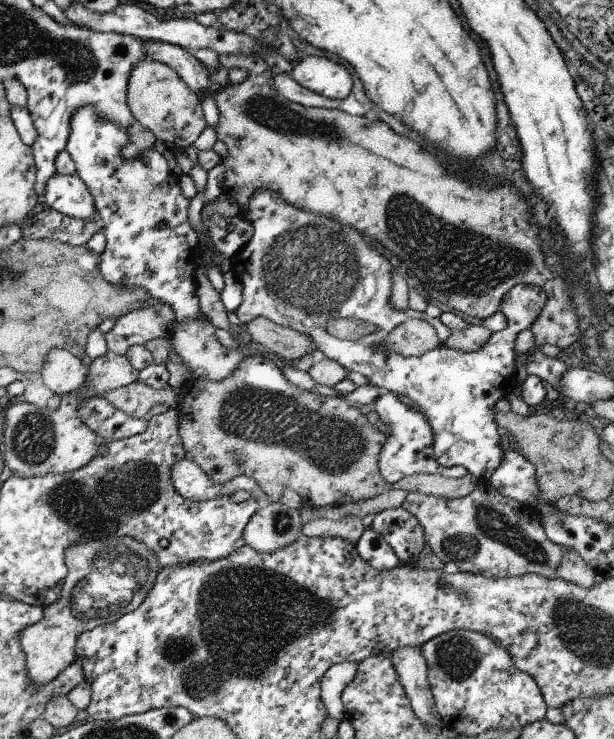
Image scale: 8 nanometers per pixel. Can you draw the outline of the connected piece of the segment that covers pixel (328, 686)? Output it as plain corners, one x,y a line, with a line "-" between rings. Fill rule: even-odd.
348,660
332,666
322,679
321,696
326,706
327,716
341,722
344,719
344,707
341,694
344,688
356,676
359,663

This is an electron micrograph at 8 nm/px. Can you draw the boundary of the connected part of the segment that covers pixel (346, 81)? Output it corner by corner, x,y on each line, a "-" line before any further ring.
306,56
295,62
291,76
296,82
320,96
345,99
352,91
352,75
348,69
322,56

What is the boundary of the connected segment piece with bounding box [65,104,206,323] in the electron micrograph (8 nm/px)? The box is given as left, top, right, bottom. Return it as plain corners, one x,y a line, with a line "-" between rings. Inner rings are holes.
86,104
84,108
80,108
80,112
76,112
75,119
72,120
71,138
65,148
74,161
75,174
90,190
98,219
104,226
106,250
101,254
100,272
110,284
144,288
160,303
170,304
170,308
175,309
177,323
198,320
201,310
195,275
200,268
205,268
206,264
204,248
200,248
200,232
194,232
188,222
190,200
184,198
177,174
172,174
166,158
158,150
142,152
136,160
124,160
120,150
128,146
128,142
130,138
124,128
104,120
92,108
92,104

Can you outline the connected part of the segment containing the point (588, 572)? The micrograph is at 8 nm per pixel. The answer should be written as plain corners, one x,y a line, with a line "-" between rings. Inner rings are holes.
564,546
563,558
556,574
562,580
568,580
582,588
590,588
594,584
594,576
597,575
597,571
590,568
574,548

